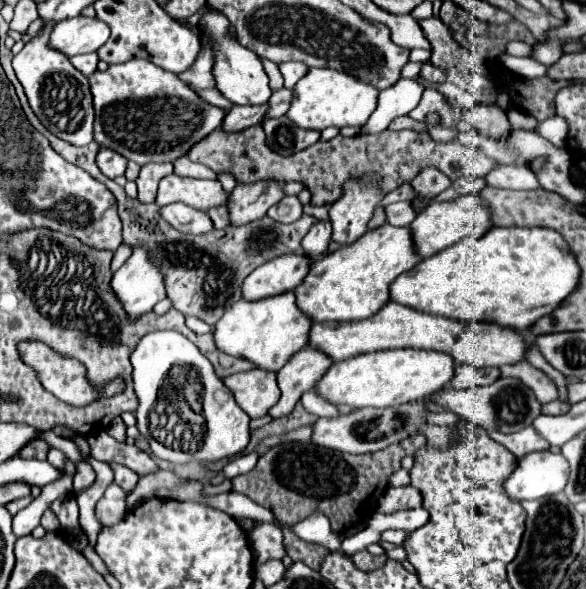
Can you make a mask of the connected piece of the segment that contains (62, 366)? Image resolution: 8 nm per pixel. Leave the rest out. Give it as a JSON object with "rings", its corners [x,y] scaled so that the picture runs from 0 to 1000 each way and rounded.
{"rings":[[[41,577],[41,581],[34,581],[34,611],[41,618],[55,618],[55,628],[61,628],[61,635],[65,635],[73,657],[85,667],[90,667],[101,679],[113,683],[113,686],[150,689],[160,679],[184,676],[184,672],[198,672],[198,669],[212,666],[212,659],[215,659],[208,642],[195,642],[177,659],[164,659],[147,642],[147,625],[143,625],[143,618],[137,611],[106,604],[106,601],[92,598],[85,587],[78,587],[75,581],[68,581],[68,577]]]}

